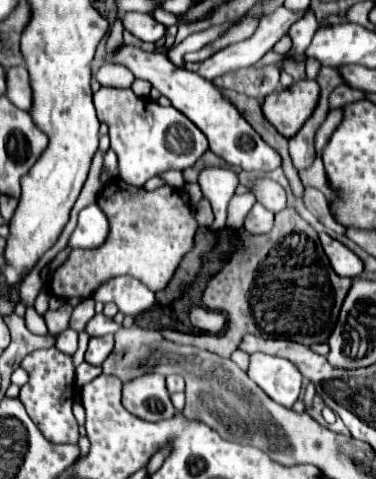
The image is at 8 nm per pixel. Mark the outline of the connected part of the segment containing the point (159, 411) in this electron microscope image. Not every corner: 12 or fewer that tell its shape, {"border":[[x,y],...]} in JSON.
{"border":[[162,374],[126,382],[122,404],[148,422],[176,414]]}

